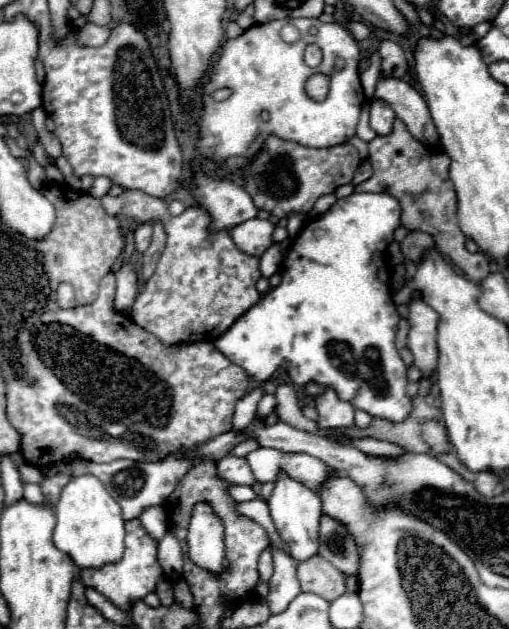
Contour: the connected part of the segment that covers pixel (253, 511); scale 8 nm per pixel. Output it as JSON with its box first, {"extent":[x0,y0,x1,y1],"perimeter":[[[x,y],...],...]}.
{"extent":[238,499,288,551],"perimeter":[[[254,499],[254,501],[246,501],[246,503],[238,503],[238,513],[254,519],[256,523],[260,523],[266,531],[268,531],[268,537],[272,539],[272,545],[288,551],[288,545],[282,541],[282,537],[278,535],[276,527],[274,527],[274,521],[270,517],[270,511],[268,511],[268,505],[266,501],[262,499]]]}

